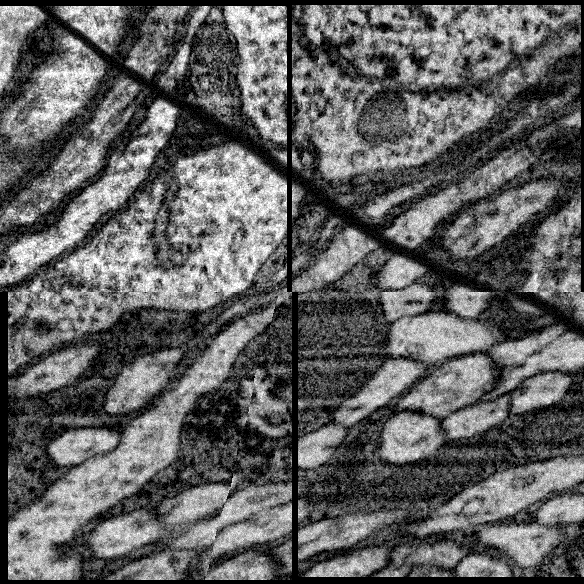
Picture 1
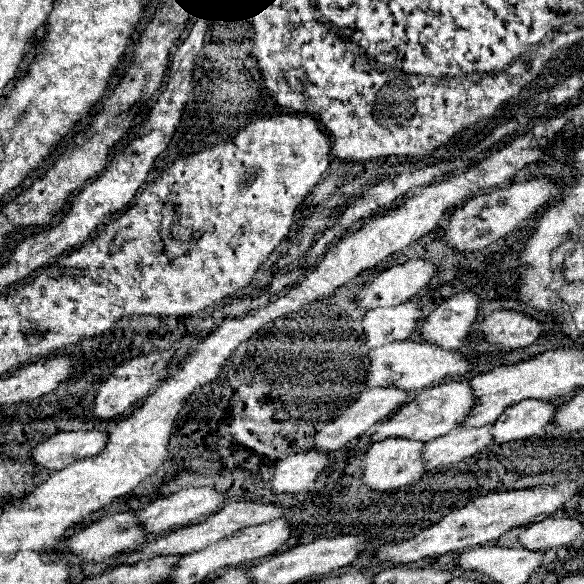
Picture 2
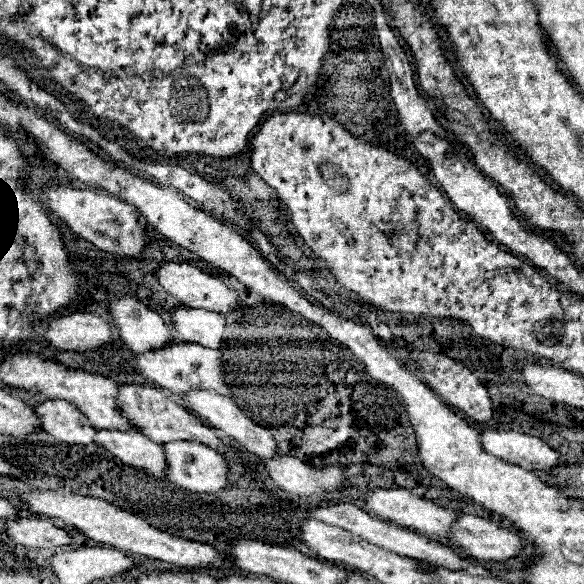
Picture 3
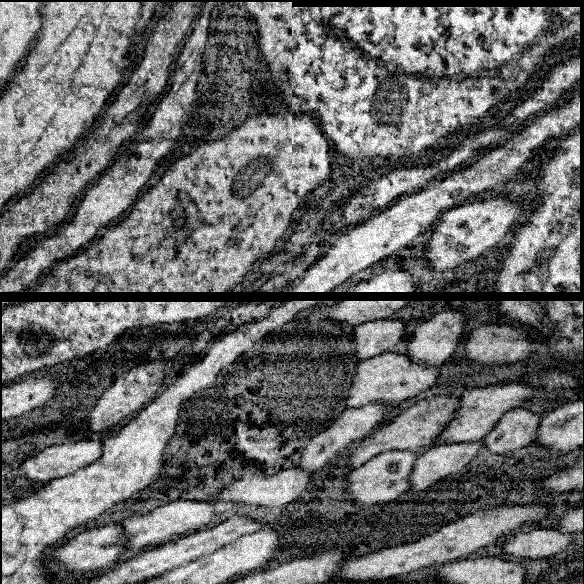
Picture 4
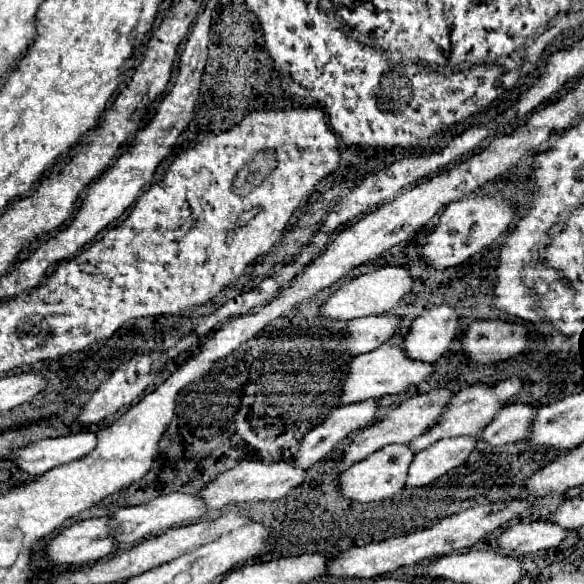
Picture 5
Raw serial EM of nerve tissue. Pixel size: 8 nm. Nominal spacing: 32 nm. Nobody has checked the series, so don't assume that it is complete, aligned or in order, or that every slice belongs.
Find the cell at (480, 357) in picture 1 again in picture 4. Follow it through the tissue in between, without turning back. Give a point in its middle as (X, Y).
(419, 426)

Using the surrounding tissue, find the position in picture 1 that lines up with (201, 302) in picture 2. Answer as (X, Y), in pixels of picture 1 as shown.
(211, 298)

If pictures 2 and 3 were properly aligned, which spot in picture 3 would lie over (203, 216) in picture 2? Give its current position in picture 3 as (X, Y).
(380, 216)

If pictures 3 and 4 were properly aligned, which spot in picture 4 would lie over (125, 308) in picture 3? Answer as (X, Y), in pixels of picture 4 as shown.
(457, 316)

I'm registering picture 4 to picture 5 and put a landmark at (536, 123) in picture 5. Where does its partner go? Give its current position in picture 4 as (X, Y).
(531, 129)

